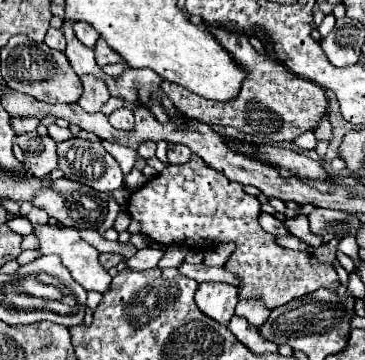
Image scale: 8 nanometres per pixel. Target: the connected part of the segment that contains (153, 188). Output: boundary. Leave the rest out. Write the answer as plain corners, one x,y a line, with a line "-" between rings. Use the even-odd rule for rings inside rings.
192,156
186,164
170,164
162,174
132,192
128,212
140,222
142,234
160,244
184,244
194,250
204,250
212,244
234,242
236,250
224,268
238,274
242,282
238,286
240,300
258,298
268,310
318,288
338,290
340,286
336,268
330,262
318,262
308,250
282,248
272,234
264,232
256,220
256,198
246,194
240,182
228,180
198,156

